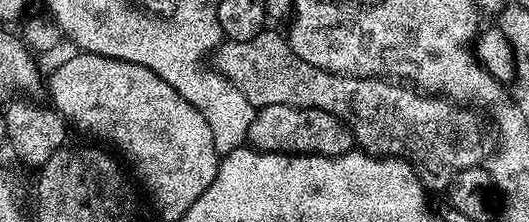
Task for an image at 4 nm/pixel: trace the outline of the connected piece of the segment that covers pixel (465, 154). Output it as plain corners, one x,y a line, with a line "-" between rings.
264,30
257,34
257,38
249,38
249,42
227,40
215,49
213,67
233,87
241,90
241,94
245,94
245,98
255,105
256,109
265,106
297,106
331,114
350,130
352,141
368,156
393,156
396,160
410,164
424,189
431,194
446,193
457,174
480,167
489,152
487,136
483,133
478,111
442,96
420,92
418,88
403,82
374,76
342,76
336,72
326,72
297,58
297,54
293,54
291,45
287,42
286,35
280,33
278,36
275,32

